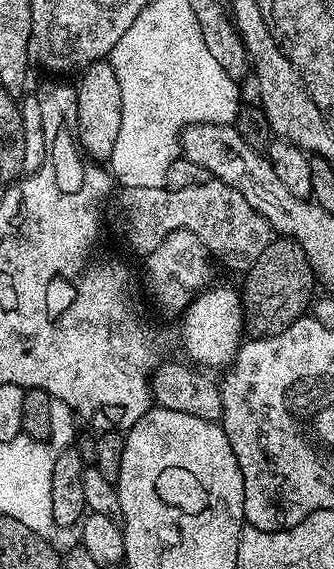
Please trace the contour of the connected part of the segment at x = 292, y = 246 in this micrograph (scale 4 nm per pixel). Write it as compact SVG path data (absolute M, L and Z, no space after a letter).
M272 238L261 251L260 258L242 277L243 285L239 287L239 294L243 307L244 330L250 338L279 334L291 326L297 318L304 316L310 306L315 274L304 249L291 238Z

